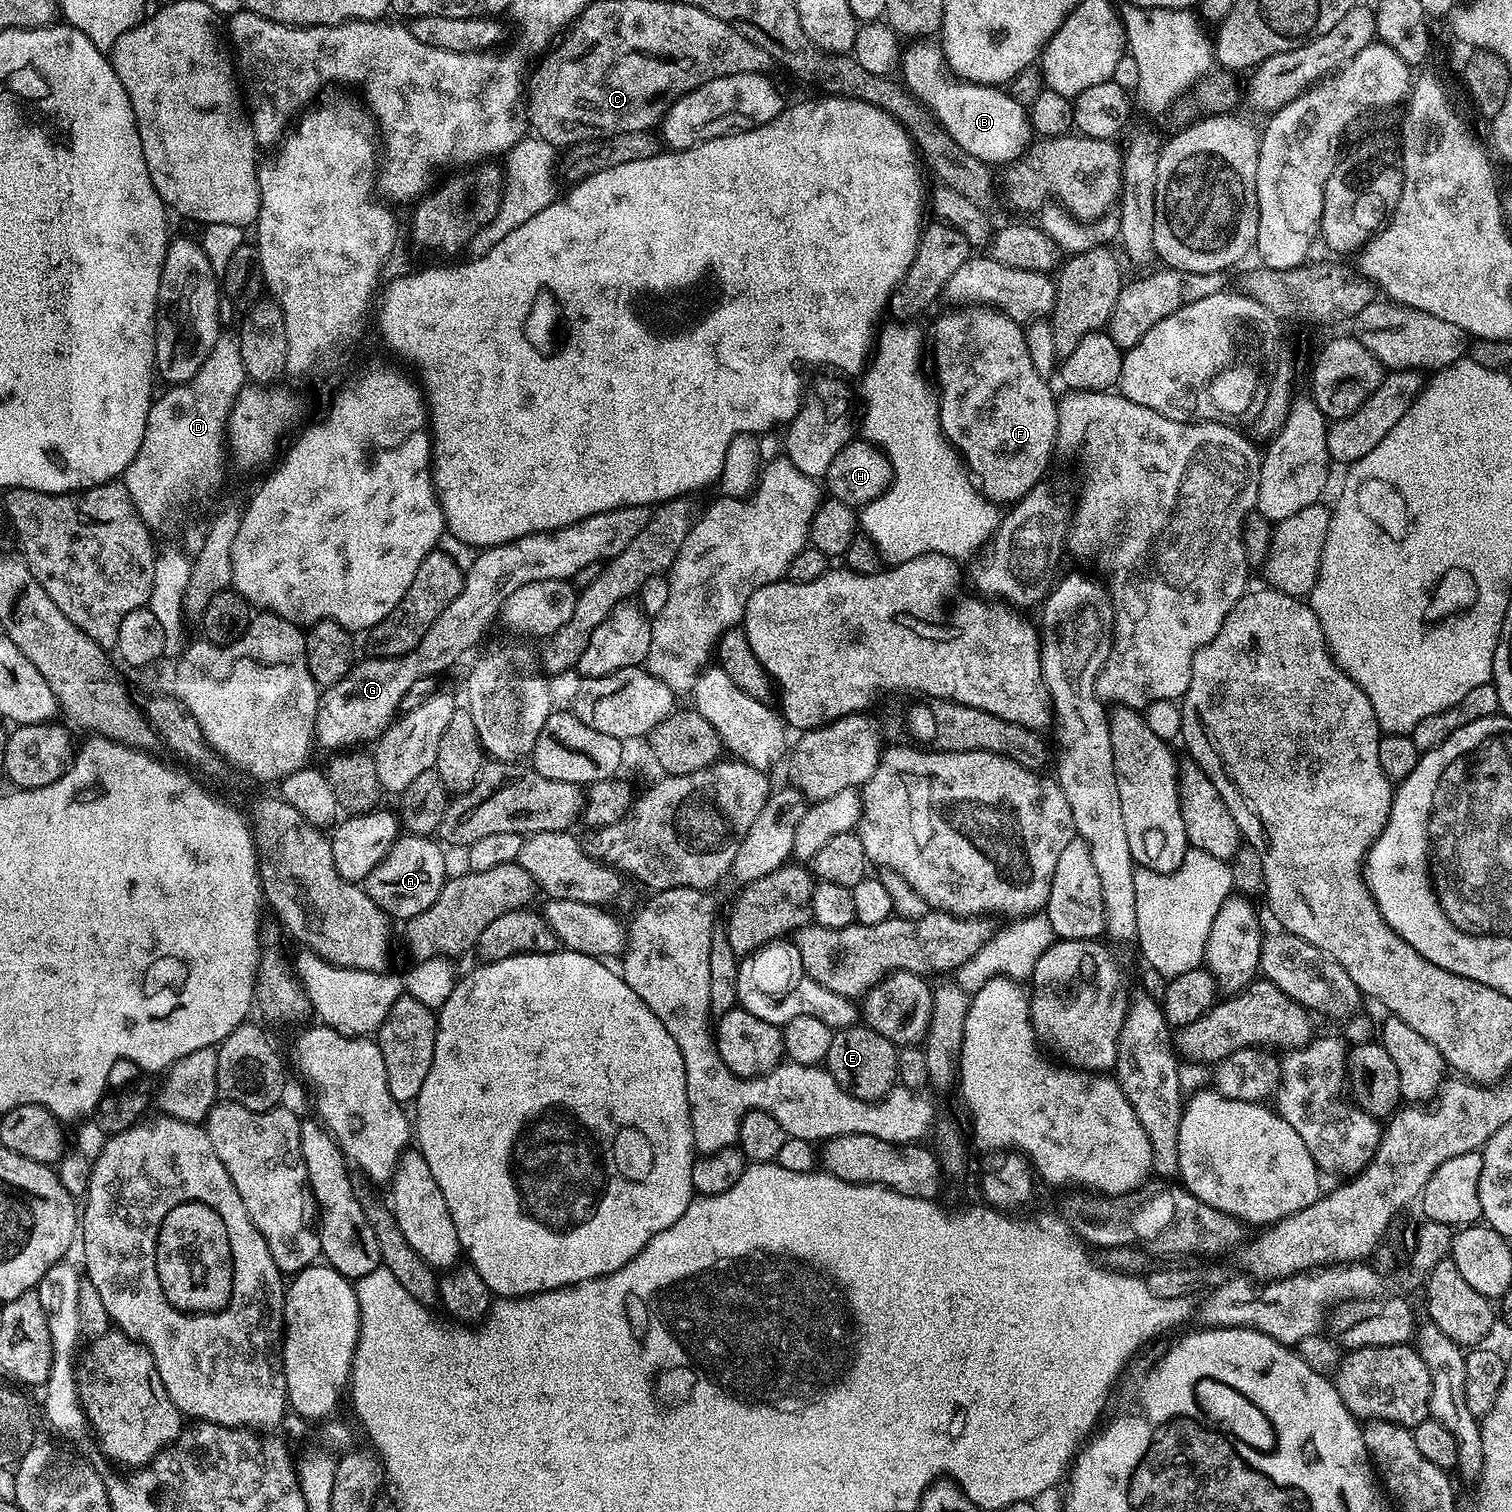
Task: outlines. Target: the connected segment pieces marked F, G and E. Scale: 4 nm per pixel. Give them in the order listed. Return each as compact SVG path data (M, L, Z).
M970 306L965 310L952 310L949 316L944 316L936 324L932 336L930 332L930 352L936 355L936 380L938 385L938 403L940 406L940 428L944 431L944 436L952 443L956 451L960 453L969 473L974 477L975 483L981 492L990 500L995 500L1002 506L1011 506L1016 501L1021 500L1028 491L1041 483L1045 479L1044 471L1048 468L1048 462L1054 454L1056 444L1056 426L1058 416L1057 397L1052 397L1052 388L1049 381L1034 370L1034 362L1030 362L1030 352L1026 350L1026 340L1024 338L1024 328L1014 323L1008 316L1001 315L995 310L987 310L982 306Z
M642 506L606 510L602 514L594 514L577 524L571 524L553 532L539 532L523 536L510 544L499 544L473 555L476 557L473 558L472 565L467 565L464 573L464 585L458 598L454 598L454 602L450 602L450 606L446 606L446 610L442 610L442 614L438 614L438 618L434 618L434 626L430 626L430 630L426 630L422 642L418 642L418 646L414 646L414 650L410 650L405 656L367 658L368 660L362 661L361 664L360 661L353 663L346 678L342 678L342 682L321 691L320 705L316 715L315 743L319 747L321 744L324 748L338 748L334 750L352 750L357 747L356 743L364 744L367 740L369 742L379 740L381 734L392 725L393 720L397 719L400 703L406 690L410 690L410 686L414 686L414 682L418 682L418 678L439 677L440 672L454 667L483 638L484 631L492 624L492 619L495 616L497 619L501 615L504 603L510 598L510 594L514 594L514 590L522 590L522 586L526 586L530 582L571 581L572 576L578 575L583 568L588 568L591 564L600 566L613 560L618 554L622 554L622 550L626 550L626 546L630 546L630 542L634 542L634 538L638 538L638 534L642 534L642 526L646 526L646 522L650 522L651 517L651 511Z
M860 1027L842 1028L833 1035L826 1067L828 1073L838 1082L838 1086L842 1086L852 1096L868 1103L878 1102L884 1099L897 1083L896 1053L898 1048L875 1027Z

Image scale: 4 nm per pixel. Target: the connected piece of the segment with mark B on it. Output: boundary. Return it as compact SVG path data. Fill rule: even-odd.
M916 42L912 49L902 56L903 83L909 92L936 117L936 121L944 127L966 150L966 154L974 154L983 164L989 166L1007 166L1020 159L1033 143L1032 123L1028 121L1028 109L1023 108L1010 93L1000 86L987 84L970 84L950 78L944 54L939 47L928 42Z

